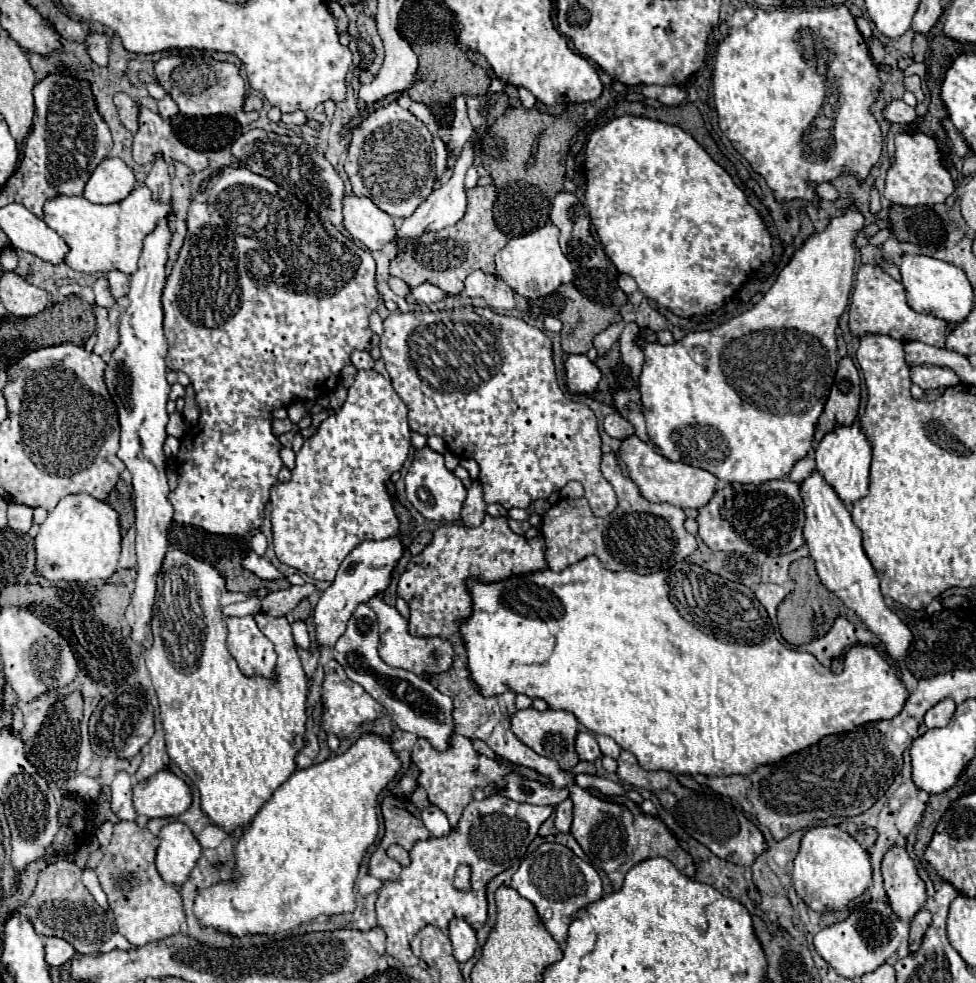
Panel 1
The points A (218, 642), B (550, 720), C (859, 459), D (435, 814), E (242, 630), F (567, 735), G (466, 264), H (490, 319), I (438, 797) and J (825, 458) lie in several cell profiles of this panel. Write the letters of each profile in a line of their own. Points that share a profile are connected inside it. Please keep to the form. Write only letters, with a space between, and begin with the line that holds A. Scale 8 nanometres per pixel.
A
B F
C J
D
E
G
H
I

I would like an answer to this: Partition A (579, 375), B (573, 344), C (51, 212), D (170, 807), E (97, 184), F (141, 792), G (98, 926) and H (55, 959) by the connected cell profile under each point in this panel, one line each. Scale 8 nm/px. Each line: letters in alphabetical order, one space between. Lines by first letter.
A
B
C
D F
E
G
H

